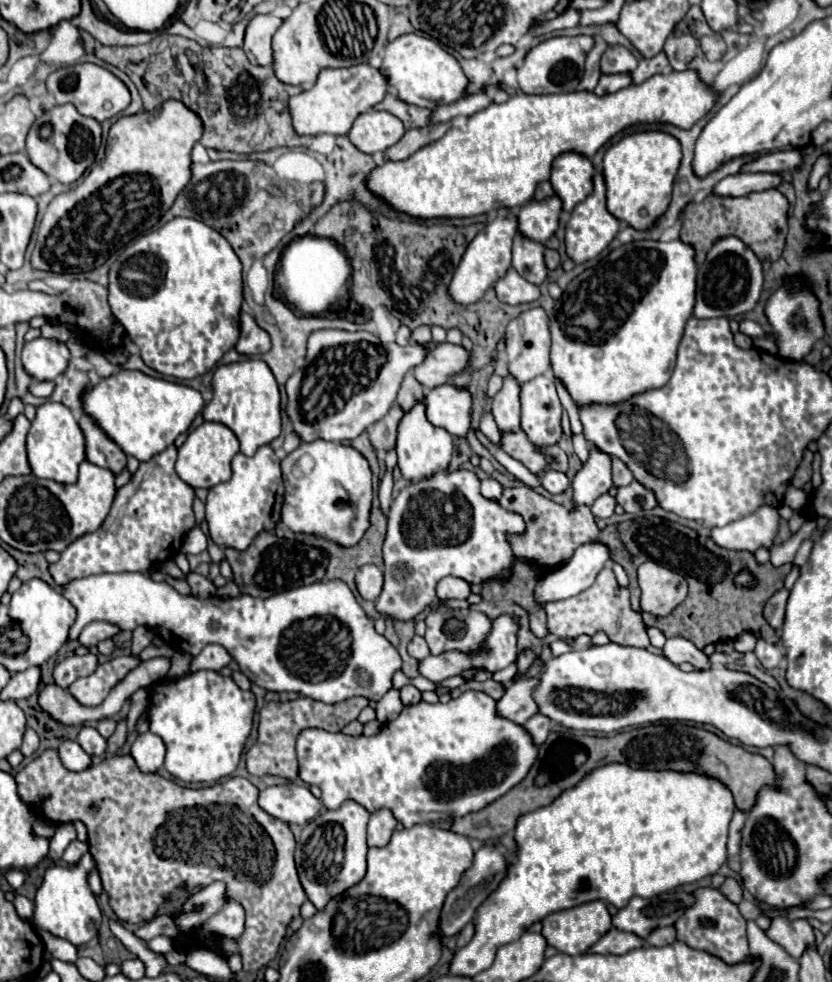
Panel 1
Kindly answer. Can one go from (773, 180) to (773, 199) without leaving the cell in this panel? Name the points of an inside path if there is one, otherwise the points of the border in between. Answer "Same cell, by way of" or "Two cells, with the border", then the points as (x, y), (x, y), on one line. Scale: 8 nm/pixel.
Two cells, with the border (710, 193), (717, 195), (718, 197), (736, 198), (743, 197), (744, 195), (749, 195), (755, 192), (762, 192), (767, 191), (768, 189), (778, 188)

